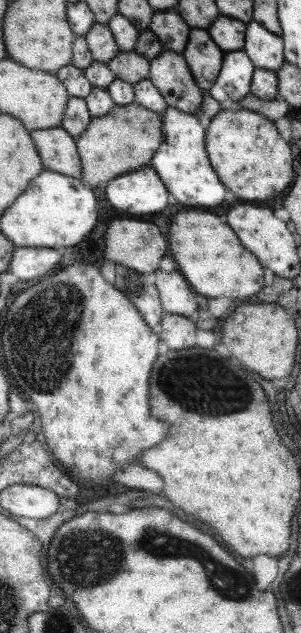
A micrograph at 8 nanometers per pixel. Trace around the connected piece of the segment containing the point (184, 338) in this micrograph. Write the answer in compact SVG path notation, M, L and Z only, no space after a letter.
M162 313L159 322L161 331L158 338L162 339L165 350L190 348L195 342L195 324L187 317L177 314Z

